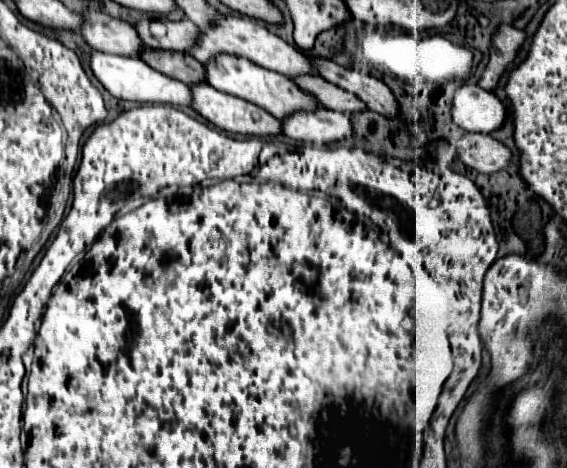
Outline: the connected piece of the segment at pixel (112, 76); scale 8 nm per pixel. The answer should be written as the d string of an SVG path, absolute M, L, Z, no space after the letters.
M92 51L90 53L90 67L96 79L104 85L106 91L110 91L118 99L126 101L138 101L138 103L168 103L168 105L190 105L190 89L182 81L174 81L146 63L138 57L124 57L124 55L112 55L104 51Z

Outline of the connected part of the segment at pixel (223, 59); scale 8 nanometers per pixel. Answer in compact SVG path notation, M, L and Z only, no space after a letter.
M220 53L220 55L212 57L208 63L204 63L204 71L206 71L206 83L212 85L214 89L242 97L242 99L266 109L268 113L272 113L278 119L282 119L282 115L290 115L290 111L298 111L298 107L306 107L306 111L314 111L314 107L320 107L320 103L314 97L300 91L286 75L268 71L244 57Z

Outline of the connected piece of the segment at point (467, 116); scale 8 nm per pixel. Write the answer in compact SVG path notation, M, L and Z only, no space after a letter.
M460 85L454 91L450 115L464 131L490 133L502 125L504 105L494 93L484 91L478 85Z

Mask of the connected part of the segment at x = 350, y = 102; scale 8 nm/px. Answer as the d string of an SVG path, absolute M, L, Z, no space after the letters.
M296 75L292 77L292 81L304 91L308 91L310 95L314 95L328 109L342 111L342 113L354 113L354 111L366 109L364 103L358 101L354 95L350 95L348 91L342 91L332 83L322 81L318 75Z

